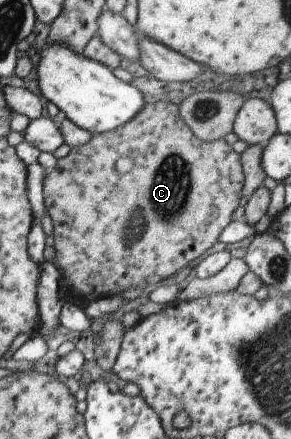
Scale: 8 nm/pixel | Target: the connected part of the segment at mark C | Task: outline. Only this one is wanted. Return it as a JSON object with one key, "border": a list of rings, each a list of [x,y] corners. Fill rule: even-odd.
{"border":[[[170,102],[143,103],[139,112],[127,120],[123,126],[115,128],[103,134],[92,134],[87,144],[75,146],[69,149],[69,152],[63,158],[55,162],[55,166],[46,173],[42,182],[43,204],[48,218],[52,224],[52,240],[55,252],[53,266],[61,276],[61,282],[64,286],[64,299],[77,304],[93,302],[104,296],[115,296],[121,294],[130,288],[141,289],[149,284],[158,284],[169,280],[181,269],[188,266],[189,262],[199,258],[207,249],[211,248],[218,241],[219,234],[223,228],[231,222],[231,212],[237,208],[239,198],[241,198],[241,188],[243,184],[243,172],[241,172],[241,162],[239,155],[229,146],[225,139],[217,139],[209,142],[197,140],[191,130],[179,116],[178,105]],[[127,157],[132,161],[132,167],[127,172],[119,172],[115,168],[116,160]]]}

